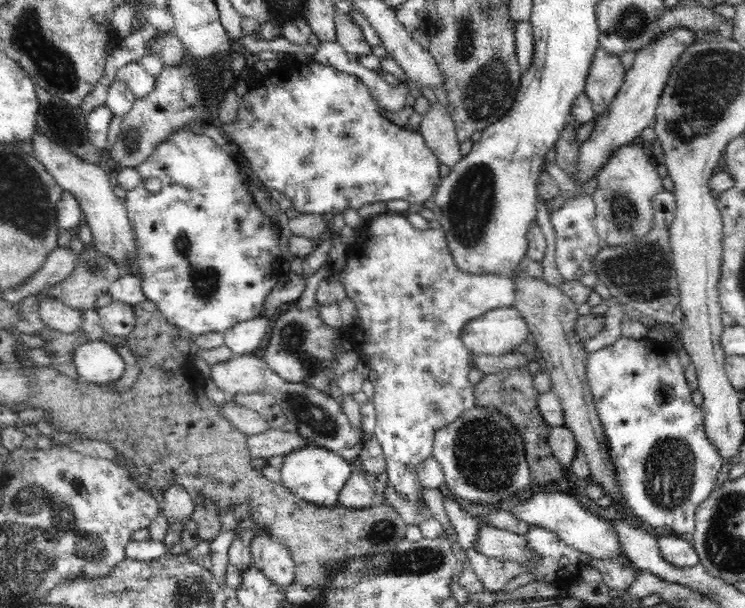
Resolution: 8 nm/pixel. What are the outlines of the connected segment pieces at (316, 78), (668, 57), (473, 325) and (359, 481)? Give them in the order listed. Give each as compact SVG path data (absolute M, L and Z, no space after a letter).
M294 58L285 64L279 64L274 70L260 77L253 86L249 86L247 92L238 100L240 110L238 118L232 124L223 124L222 130L234 144L238 144L244 152L244 158L250 167L253 178L264 188L277 190L286 195L292 201L292 207L298 212L308 212L308 214L324 214L324 212L342 212L346 208L362 208L364 204L374 204L375 202L386 203L393 200L405 200L410 203L412 209L430 204L437 187L444 176L444 169L436 157L436 154L426 145L424 138L419 132L413 132L407 126L401 127L393 124L382 112L378 112L378 105L371 97L368 87L356 75L340 72L335 67L326 66L314 62L302 63Z
M676 27L675 29L671 28L671 29L660 30L659 34L654 39L652 39L646 46L643 46L641 49L635 51L635 59L632 68L627 70L624 82L622 85L620 85L617 95L613 98L611 105L608 106L608 108L604 111L604 114L602 114L602 116L599 116L600 120L596 122L596 127L593 134L588 138L588 140L586 140L586 142L582 143L580 146L579 158L577 159L578 176L576 176L576 180L578 180L578 182L580 182L582 186L584 186L584 182L586 182L586 180L588 180L588 178L590 178L592 174L594 174L594 176L598 176L596 175L596 172L598 172L598 170L606 168L608 160L610 160L610 158L612 158L612 156L614 156L614 154L616 154L618 150L623 149L624 146L632 146L632 144L634 144L634 140L637 139L636 136L638 136L638 134L641 134L645 128L652 126L655 118L655 110L658 104L658 100L660 100L662 90L664 90L665 83L668 82L670 72L672 72L672 68L674 64L676 64L676 60L679 58L680 54L682 54L682 52L684 52L684 50L688 48L688 46L692 46L692 44L694 44L696 41L697 39L694 38L693 30L690 30L686 27Z
M513 306L496 308L470 320L461 330L461 341L474 355L512 353L529 338L528 323Z
M353 471L338 496L338 504L348 508L370 507L374 503L374 484L362 472Z

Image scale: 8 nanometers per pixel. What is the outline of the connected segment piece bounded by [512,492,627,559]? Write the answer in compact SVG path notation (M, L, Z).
M560 492L532 494L526 502L520 502L518 506L514 506L512 514L530 526L544 527L548 531L552 531L568 546L583 551L584 554L590 554L594 558L606 559L612 558L613 555L615 558L627 558L612 523L608 524L608 521L598 518L598 515L588 512L586 508L582 508L578 504L576 498L572 498L568 494L560 494Z

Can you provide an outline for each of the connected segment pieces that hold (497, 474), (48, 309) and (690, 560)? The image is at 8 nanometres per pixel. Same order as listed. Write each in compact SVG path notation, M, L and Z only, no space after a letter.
M474 406L448 426L437 430L433 457L441 466L448 490L472 504L498 504L530 488L531 470L524 439L508 417L491 408Z
M40 294L38 312L44 324L64 334L82 328L82 309L62 304L55 296Z
M660 534L657 543L664 560L674 566L693 567L700 563L695 548L682 535Z

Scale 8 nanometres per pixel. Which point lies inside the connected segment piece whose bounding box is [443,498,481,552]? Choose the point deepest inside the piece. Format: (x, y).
(466, 526)

